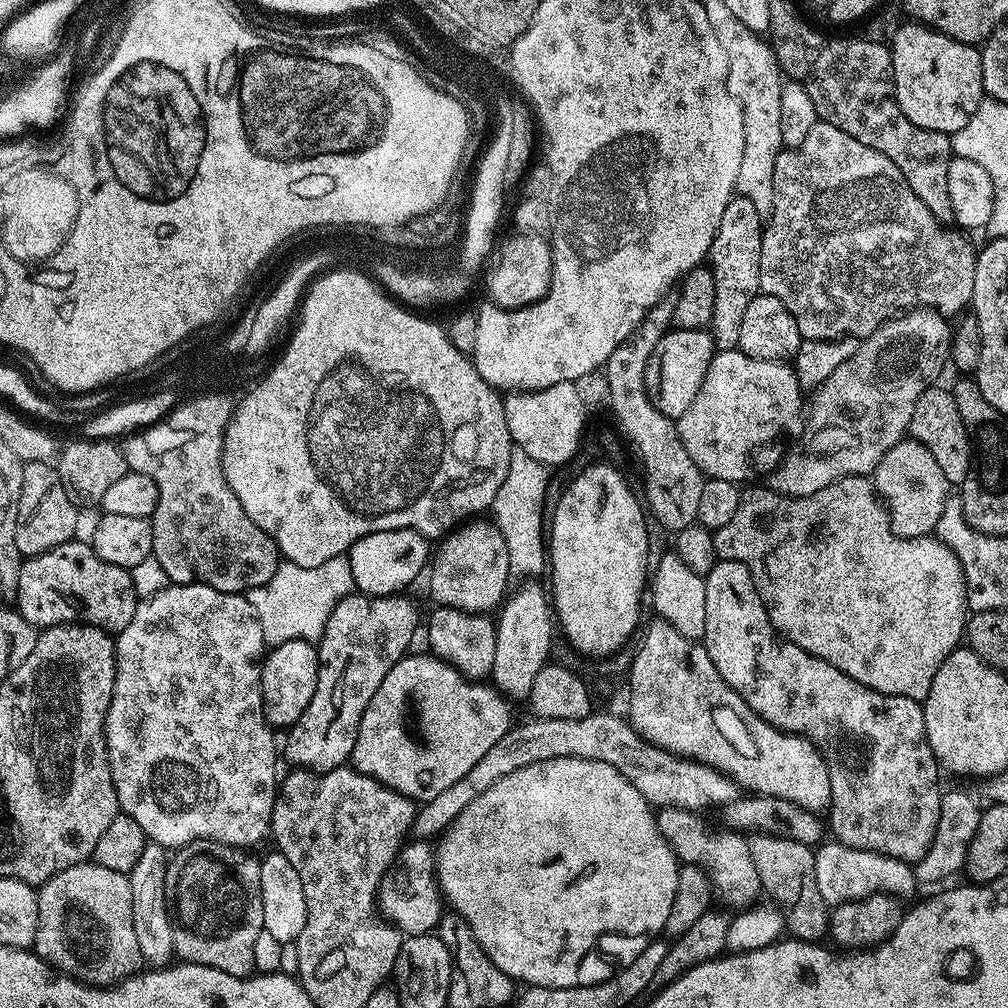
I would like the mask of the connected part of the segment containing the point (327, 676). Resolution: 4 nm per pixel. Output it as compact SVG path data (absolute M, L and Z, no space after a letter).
M404 594L351 595L342 597L333 606L324 624L324 633L318 639L320 665L314 698L302 710L302 718L287 729L288 741L282 744L283 759L285 756L300 770L319 774L345 767L351 761L358 726L370 698L378 694L382 678L409 651L408 643L416 632L416 623L422 620Z

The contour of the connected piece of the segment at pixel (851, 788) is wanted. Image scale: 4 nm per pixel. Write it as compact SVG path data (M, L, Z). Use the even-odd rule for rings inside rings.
M717 559L703 579L706 590L704 648L721 678L744 699L744 705L754 710L756 716L782 732L803 734L819 749L830 779L831 835L833 832L839 843L851 848L870 850L909 862L920 860L926 850L930 850L930 842L934 842L942 795L942 788L936 785L942 769L928 745L923 703L909 696L876 691L785 640L768 620L750 570L742 562ZM836 698L840 698L840 716L827 716L829 702Z

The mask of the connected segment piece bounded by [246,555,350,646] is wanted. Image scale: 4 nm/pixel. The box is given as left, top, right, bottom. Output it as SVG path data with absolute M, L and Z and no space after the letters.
M347 555L335 556L317 568L303 568L297 564L281 562L276 573L257 588L249 588L246 595L250 606L254 606L254 614L258 618L258 626L262 626L262 638L265 645L275 646L282 642L305 639L304 604L316 604L324 592L324 576L350 577L350 562Z

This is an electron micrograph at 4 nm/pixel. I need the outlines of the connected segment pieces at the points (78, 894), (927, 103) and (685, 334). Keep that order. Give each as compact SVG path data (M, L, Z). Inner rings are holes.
M95 862L75 864L56 872L45 884L39 885L36 897L38 930L34 951L50 967L94 988L118 986L129 976L141 971L144 959L142 950L138 950L138 937L134 935L132 895L125 873L106 870L106 866L98 866Z
M907 22L890 39L892 49L892 90L897 106L914 122L914 126L951 134L962 130L966 122L978 110L985 99L982 86L982 62L980 48L971 44L963 44L946 34L919 22Z
M678 328L665 331L644 367L644 387L656 409L663 416L679 418L694 400L698 386L714 355L712 336L704 328Z

